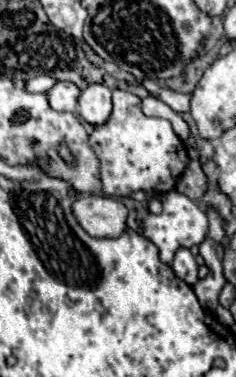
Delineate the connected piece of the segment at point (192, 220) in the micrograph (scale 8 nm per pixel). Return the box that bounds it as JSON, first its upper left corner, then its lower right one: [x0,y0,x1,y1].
[142,191,208,265]

